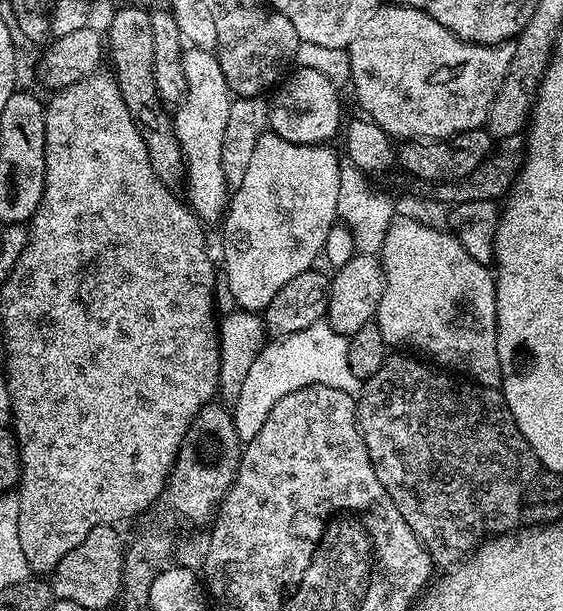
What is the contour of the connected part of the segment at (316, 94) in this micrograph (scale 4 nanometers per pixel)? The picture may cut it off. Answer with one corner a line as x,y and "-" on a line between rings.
317,68
294,69
276,92
267,108
267,124
277,136
285,141
309,145
328,143
336,132
338,135
343,122
341,100
332,80
325,73

